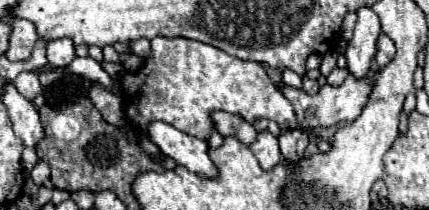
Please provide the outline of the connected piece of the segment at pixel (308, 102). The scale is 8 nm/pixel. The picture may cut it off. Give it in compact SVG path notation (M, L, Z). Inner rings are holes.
M351 75L345 79L343 85L339 87L331 87L331 85L323 85L319 89L317 95L307 95L303 89L295 89L295 87L289 87L285 83L279 85L279 91L289 99L289 103L293 105L295 109L295 115L297 115L297 123L301 129L315 129L315 127L331 127L331 125L337 125L339 121L353 121L357 119L357 115L361 113L361 107L365 105L365 99L369 97L369 91L371 91L371 83L369 83L369 77L363 77L363 79L353 79Z

